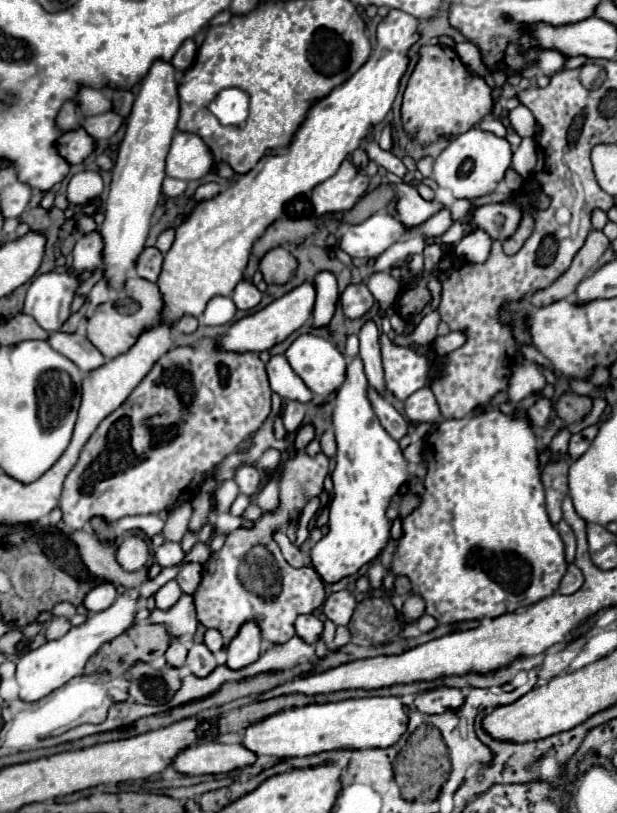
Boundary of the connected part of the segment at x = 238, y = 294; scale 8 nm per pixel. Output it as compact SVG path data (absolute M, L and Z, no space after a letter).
M240 280L238 286L234 288L234 294L232 294L232 300L234 300L236 308L240 308L240 310L250 310L250 308L258 306L260 298L262 298L262 294L252 284L252 280Z

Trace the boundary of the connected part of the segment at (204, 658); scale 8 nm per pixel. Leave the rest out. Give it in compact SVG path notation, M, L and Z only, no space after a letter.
M194 644L192 648L190 648L190 652L188 652L188 668L190 668L190 672L194 674L194 676L202 676L202 678L206 678L218 664L216 664L216 658L214 658L214 654L204 646L204 644Z

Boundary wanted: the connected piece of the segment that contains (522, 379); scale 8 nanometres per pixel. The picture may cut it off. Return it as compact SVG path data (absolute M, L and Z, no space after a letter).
M522 362L520 366L516 366L512 380L510 380L510 388L508 388L508 402L518 404L522 398L526 398L530 392L534 390L542 390L546 386L542 372L538 370L538 366L534 362Z

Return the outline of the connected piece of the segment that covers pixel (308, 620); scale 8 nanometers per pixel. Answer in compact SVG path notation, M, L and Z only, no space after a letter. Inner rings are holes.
M304 614L296 618L296 636L302 638L306 644L316 644L322 638L324 622L314 614Z

